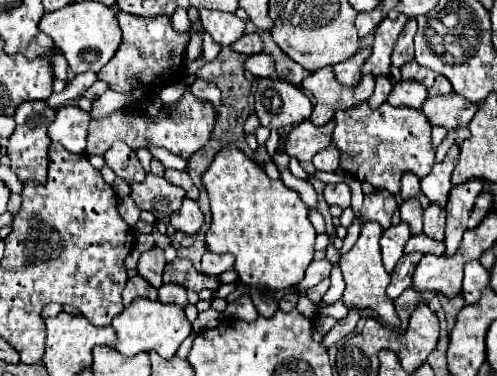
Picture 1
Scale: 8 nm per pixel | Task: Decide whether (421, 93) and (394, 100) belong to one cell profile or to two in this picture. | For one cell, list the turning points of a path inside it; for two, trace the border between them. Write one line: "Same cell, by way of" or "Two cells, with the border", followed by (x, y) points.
Same cell, by way of (408, 99)

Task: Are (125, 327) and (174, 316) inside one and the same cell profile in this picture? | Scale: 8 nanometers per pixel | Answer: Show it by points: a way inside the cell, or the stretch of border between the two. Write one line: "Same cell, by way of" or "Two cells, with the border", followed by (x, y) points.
Same cell, by way of (152, 329)

